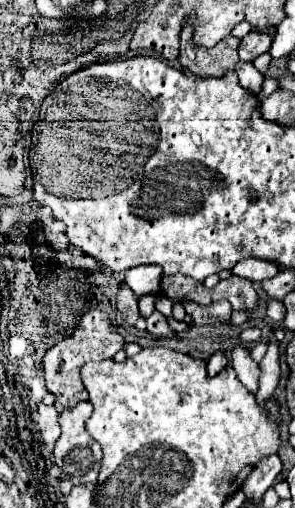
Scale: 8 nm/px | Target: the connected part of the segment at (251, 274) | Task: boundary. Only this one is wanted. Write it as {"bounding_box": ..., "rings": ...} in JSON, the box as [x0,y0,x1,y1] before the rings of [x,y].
{"bounding_box":[232,259,278,283],"rings":[[[242,259],[240,263],[234,265],[232,273],[238,275],[238,277],[244,277],[252,283],[258,283],[258,281],[264,281],[264,279],[270,279],[278,273],[278,265],[276,263],[270,263],[270,261],[262,261],[262,259]]]}

